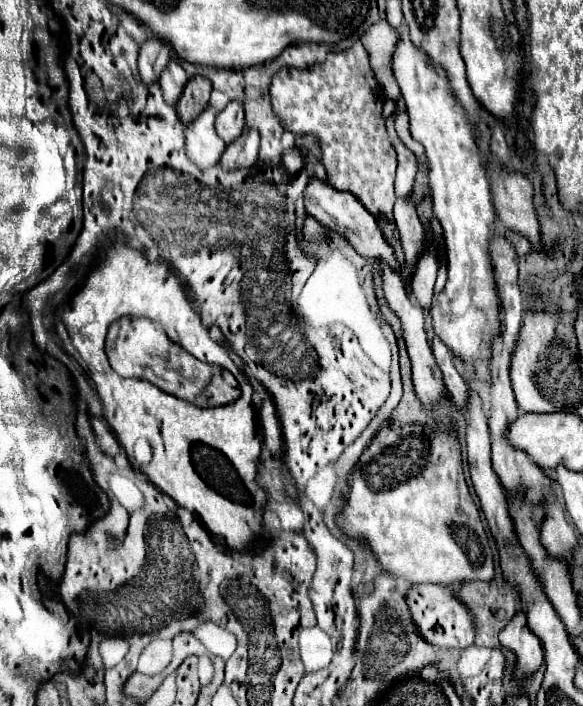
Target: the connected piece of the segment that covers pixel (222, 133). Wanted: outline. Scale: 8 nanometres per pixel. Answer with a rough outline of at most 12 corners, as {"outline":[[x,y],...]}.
{"outline":[[230,101],[216,115],[214,129],[224,143],[244,129],[244,107]]}

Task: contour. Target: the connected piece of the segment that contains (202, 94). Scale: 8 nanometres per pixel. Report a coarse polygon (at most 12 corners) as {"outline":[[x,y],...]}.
{"outline":[[190,77],[178,119],[190,125],[208,107],[212,83]]}

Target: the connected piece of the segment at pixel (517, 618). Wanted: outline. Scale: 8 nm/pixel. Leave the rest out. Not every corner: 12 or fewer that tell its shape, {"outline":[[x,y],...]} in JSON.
{"outline":[[518,611],[500,633],[516,655],[512,679],[530,679],[544,661],[540,639]]}

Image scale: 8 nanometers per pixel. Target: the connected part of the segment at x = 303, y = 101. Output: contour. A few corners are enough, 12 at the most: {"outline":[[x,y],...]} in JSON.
{"outline":[[360,41],[270,83],[328,185],[392,219],[396,151]]}

